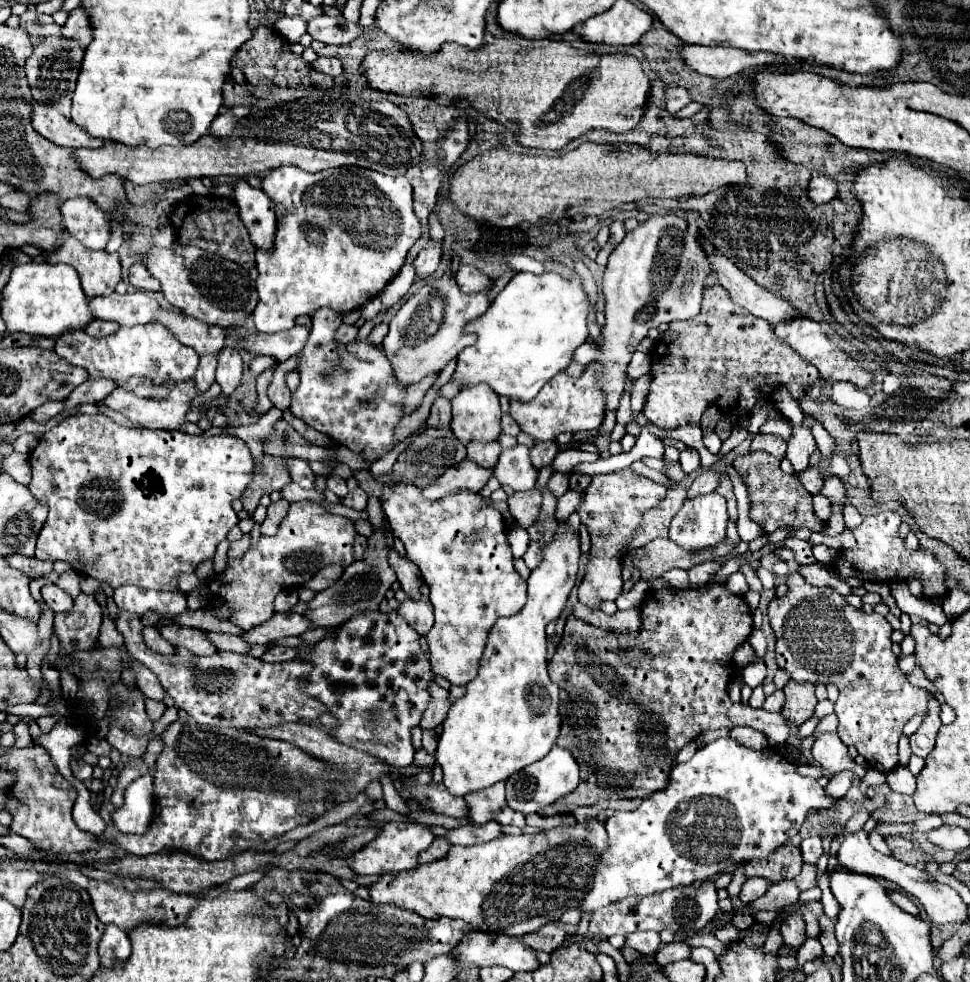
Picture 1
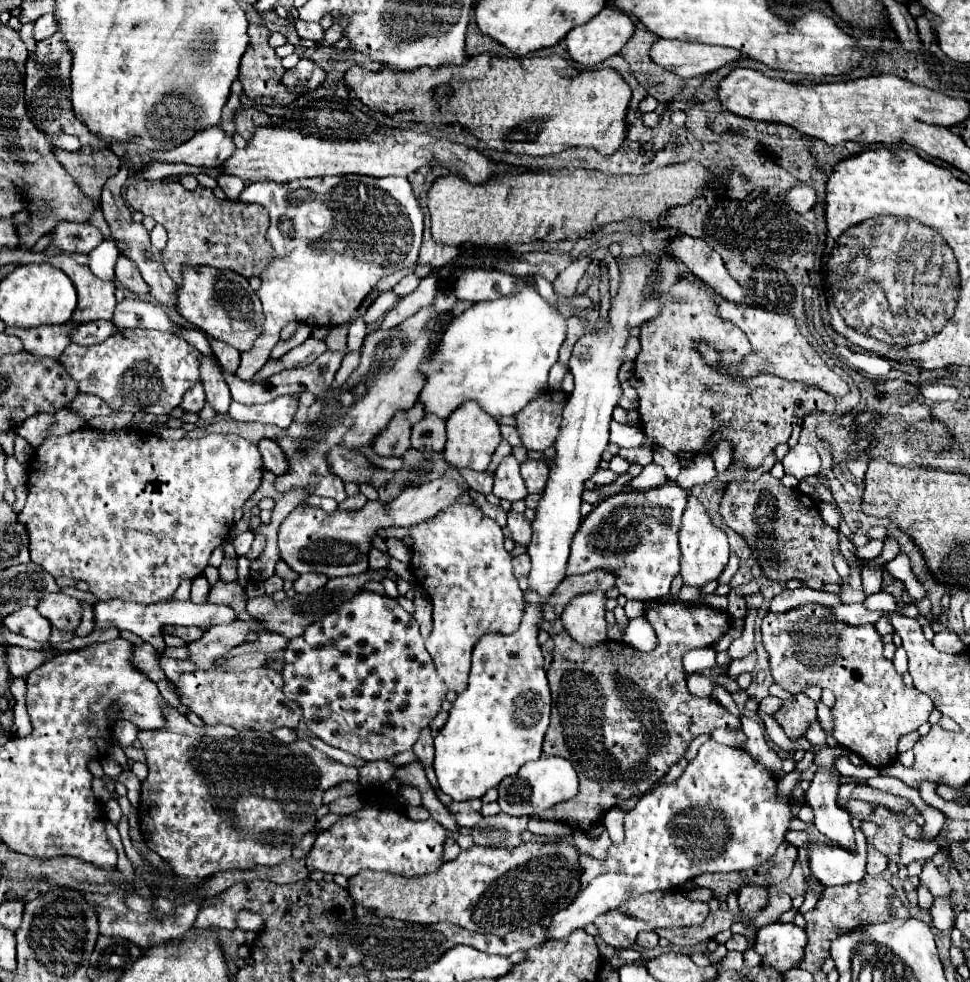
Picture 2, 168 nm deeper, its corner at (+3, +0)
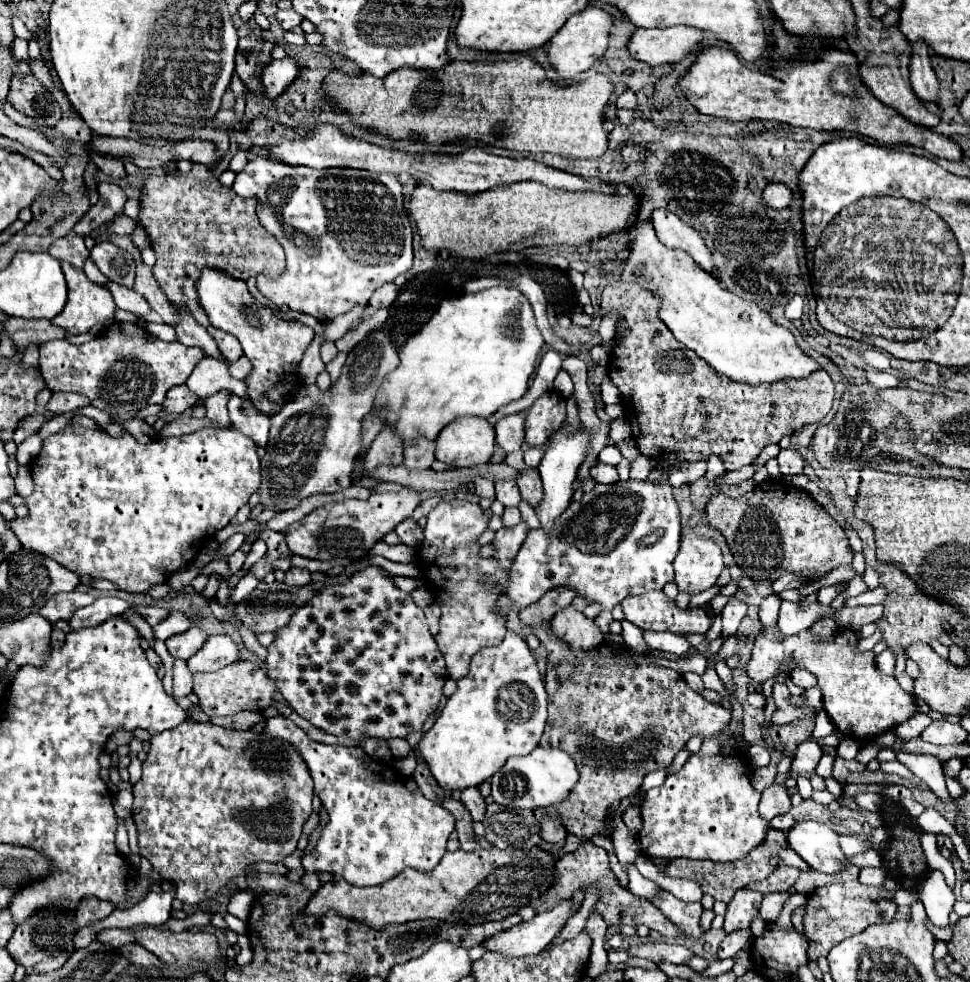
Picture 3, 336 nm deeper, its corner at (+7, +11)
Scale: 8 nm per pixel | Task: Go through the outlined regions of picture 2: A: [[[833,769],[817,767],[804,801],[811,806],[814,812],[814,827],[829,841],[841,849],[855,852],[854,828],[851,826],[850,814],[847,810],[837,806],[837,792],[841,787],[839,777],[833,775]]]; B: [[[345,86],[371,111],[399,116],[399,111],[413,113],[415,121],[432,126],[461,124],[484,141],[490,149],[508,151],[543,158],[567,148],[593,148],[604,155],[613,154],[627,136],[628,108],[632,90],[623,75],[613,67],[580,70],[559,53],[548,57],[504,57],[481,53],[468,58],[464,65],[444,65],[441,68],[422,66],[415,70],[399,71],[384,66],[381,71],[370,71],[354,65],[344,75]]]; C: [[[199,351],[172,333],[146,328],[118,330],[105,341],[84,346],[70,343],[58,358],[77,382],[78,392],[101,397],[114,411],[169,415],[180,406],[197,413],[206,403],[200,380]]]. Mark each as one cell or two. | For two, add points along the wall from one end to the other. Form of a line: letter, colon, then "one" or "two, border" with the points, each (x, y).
A: one
B: one
C: two, border (200, 380), (184, 393), (180, 405)

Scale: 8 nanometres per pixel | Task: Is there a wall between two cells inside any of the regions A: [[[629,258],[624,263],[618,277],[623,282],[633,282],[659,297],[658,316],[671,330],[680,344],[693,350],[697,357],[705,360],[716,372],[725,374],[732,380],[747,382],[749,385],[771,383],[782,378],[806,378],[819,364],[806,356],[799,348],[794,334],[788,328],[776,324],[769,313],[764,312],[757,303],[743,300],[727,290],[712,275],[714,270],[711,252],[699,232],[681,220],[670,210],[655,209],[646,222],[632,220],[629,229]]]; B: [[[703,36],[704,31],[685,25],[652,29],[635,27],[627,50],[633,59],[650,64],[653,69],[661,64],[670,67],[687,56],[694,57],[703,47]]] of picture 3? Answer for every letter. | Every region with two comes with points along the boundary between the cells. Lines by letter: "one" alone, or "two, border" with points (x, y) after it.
A: two, border (650, 219), (656, 237), (661, 242), (669, 248), (682, 249), (703, 269), (711, 273)
B: one

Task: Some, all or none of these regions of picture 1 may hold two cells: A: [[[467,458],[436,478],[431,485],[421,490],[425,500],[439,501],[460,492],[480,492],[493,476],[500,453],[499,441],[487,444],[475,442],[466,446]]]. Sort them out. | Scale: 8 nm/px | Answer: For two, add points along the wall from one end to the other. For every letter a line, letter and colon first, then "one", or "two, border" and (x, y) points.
A: two, border (466, 458), (474, 460), (481, 467), (491, 471)

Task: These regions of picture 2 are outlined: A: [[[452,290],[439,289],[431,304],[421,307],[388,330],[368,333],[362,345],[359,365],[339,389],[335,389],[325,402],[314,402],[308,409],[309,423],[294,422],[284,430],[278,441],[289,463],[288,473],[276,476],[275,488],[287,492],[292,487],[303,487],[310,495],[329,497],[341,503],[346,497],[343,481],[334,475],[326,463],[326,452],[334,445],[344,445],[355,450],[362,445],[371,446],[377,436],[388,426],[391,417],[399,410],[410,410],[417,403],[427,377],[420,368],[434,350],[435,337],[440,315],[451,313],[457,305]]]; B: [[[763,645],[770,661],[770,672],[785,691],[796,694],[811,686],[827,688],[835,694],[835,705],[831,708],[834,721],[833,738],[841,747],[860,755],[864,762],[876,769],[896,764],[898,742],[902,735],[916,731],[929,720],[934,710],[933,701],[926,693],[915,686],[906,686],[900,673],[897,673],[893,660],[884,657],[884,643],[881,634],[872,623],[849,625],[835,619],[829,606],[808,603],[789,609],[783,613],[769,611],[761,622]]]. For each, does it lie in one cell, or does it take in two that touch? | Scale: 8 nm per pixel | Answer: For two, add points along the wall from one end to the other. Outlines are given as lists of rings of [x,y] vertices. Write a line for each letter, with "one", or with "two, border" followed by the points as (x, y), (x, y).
A: one
B: one

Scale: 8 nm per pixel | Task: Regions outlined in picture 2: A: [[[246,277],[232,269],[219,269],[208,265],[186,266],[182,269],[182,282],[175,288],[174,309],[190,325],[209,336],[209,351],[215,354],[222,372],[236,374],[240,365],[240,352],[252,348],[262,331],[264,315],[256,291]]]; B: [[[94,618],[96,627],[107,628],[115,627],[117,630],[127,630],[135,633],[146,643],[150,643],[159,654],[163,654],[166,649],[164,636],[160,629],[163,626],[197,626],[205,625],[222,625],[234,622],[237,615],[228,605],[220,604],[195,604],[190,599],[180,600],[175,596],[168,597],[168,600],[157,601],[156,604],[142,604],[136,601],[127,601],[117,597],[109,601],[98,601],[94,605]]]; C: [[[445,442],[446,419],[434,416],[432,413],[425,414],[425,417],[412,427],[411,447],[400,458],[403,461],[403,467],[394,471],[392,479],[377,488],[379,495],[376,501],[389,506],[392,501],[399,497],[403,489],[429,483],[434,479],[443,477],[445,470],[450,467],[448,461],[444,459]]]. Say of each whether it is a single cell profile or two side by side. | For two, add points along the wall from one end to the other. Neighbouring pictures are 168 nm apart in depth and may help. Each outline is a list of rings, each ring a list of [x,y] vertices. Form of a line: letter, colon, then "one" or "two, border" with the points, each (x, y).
A: two, border (209, 338), (227, 342), (239, 352)
B: one
C: two, border (411, 446), (426, 454), (431, 451), (443, 450)

